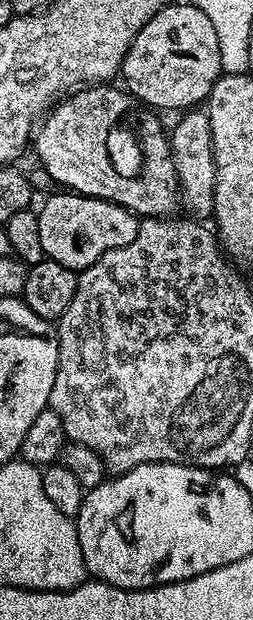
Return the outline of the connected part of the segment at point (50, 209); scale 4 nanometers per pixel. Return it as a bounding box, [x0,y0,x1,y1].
[38,191,141,271]

